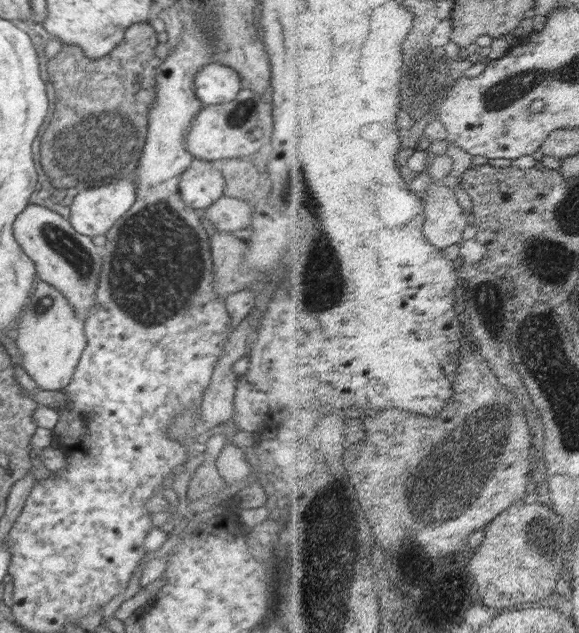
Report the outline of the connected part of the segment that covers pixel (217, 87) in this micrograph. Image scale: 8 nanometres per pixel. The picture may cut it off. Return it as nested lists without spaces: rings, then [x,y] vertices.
[[[214,62],[200,68],[193,81],[196,97],[204,106],[234,101],[243,86],[234,69]]]

